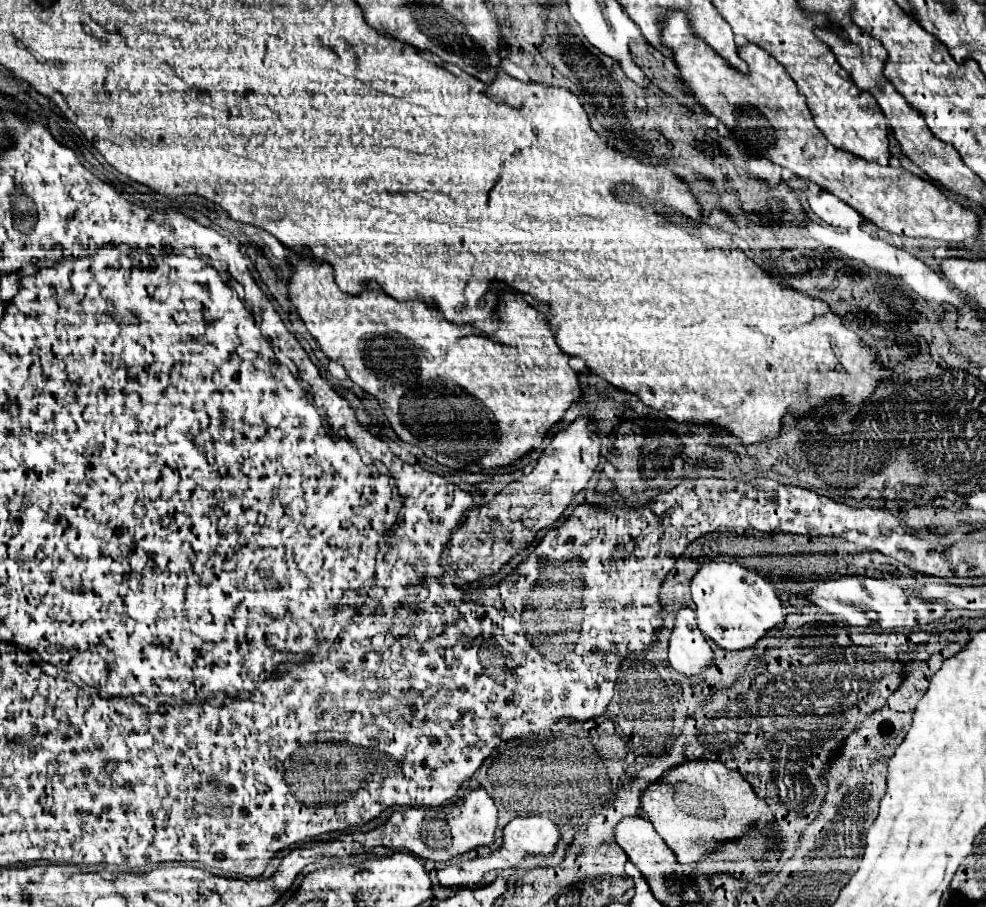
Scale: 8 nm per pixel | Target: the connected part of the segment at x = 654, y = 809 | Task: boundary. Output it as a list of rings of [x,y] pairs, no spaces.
[[[684,759],[670,767],[662,779],[642,789],[640,803],[644,815],[680,863],[694,863],[716,843],[740,837],[750,823],[758,821],[764,827],[772,819],[768,805],[756,797],[738,771],[730,771],[720,761],[710,759]]]

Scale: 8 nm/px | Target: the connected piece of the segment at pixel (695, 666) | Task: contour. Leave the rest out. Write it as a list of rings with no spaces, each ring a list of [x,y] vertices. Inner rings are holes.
[[[680,607],[676,611],[668,645],[668,661],[690,679],[700,677],[712,661],[712,649],[696,627],[696,613],[690,607]]]

